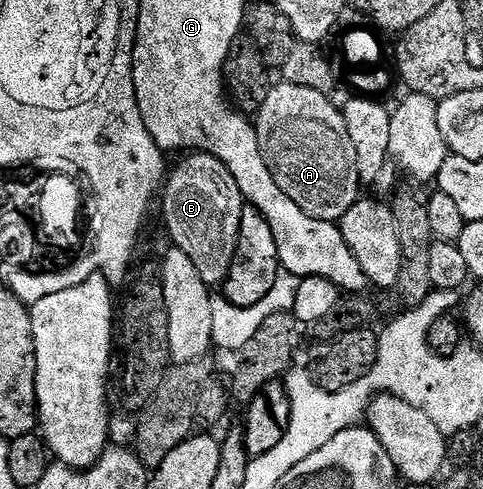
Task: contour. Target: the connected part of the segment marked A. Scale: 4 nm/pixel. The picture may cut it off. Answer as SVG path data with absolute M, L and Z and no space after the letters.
M279 82L279 85L272 87L267 93L265 102L259 107L257 115L254 117L253 123L255 133L257 134L257 146L261 150L261 158L265 158L265 166L269 170L269 174L273 178L273 182L277 182L277 186L281 186L281 191L289 194L289 198L293 198L293 202L297 202L297 206L301 206L301 210L305 214L309 214L309 218L317 218L318 220L329 220L338 222L350 210L357 201L361 199L361 181L359 179L359 171L357 170L357 158L353 150L353 142L349 142L349 134L347 128L343 124L343 113L336 107L332 101L325 98L325 94L317 94L317 90L309 90L305 86L297 86L286 82Z

